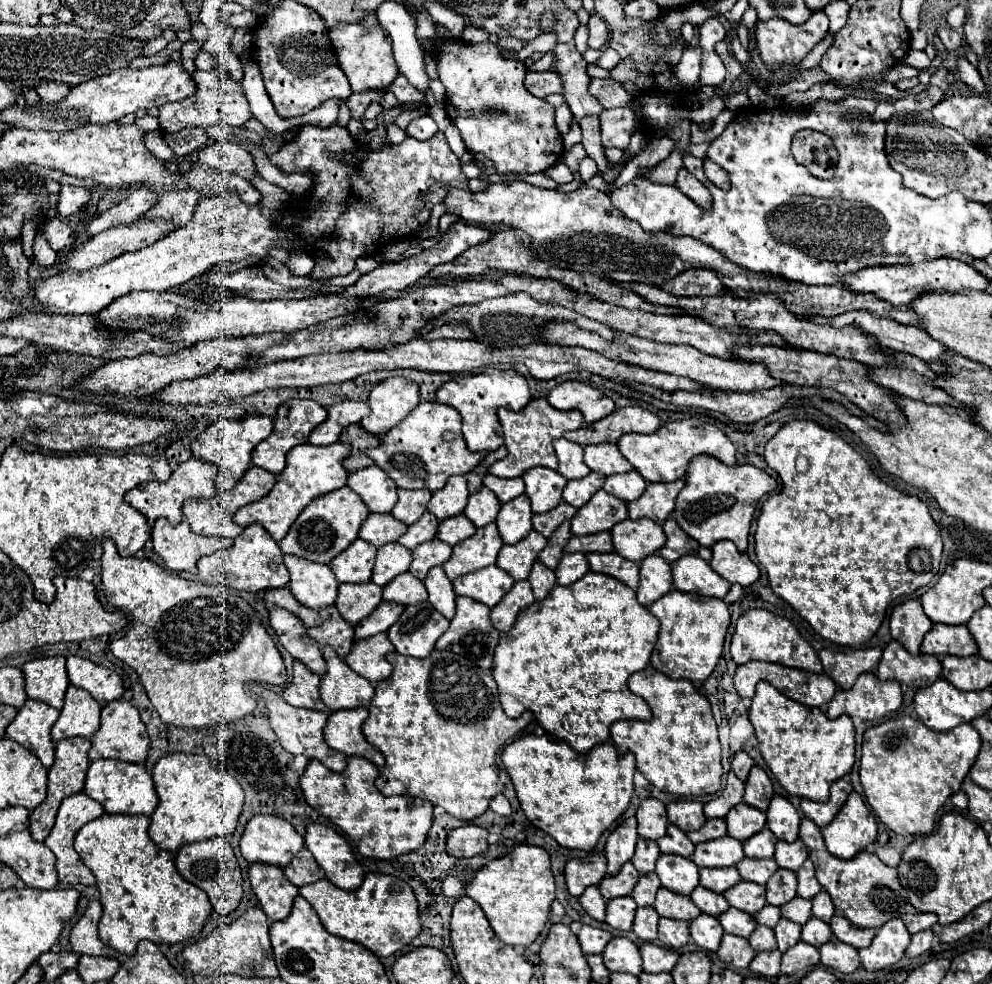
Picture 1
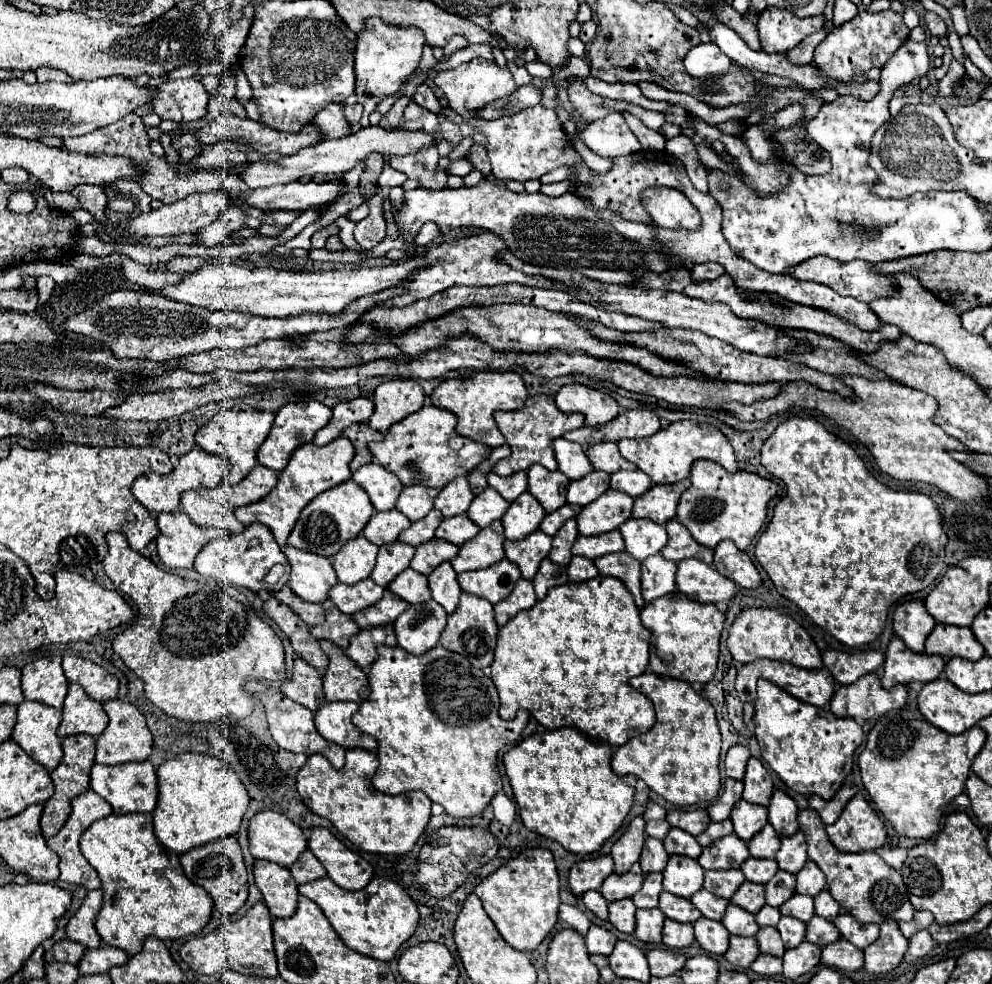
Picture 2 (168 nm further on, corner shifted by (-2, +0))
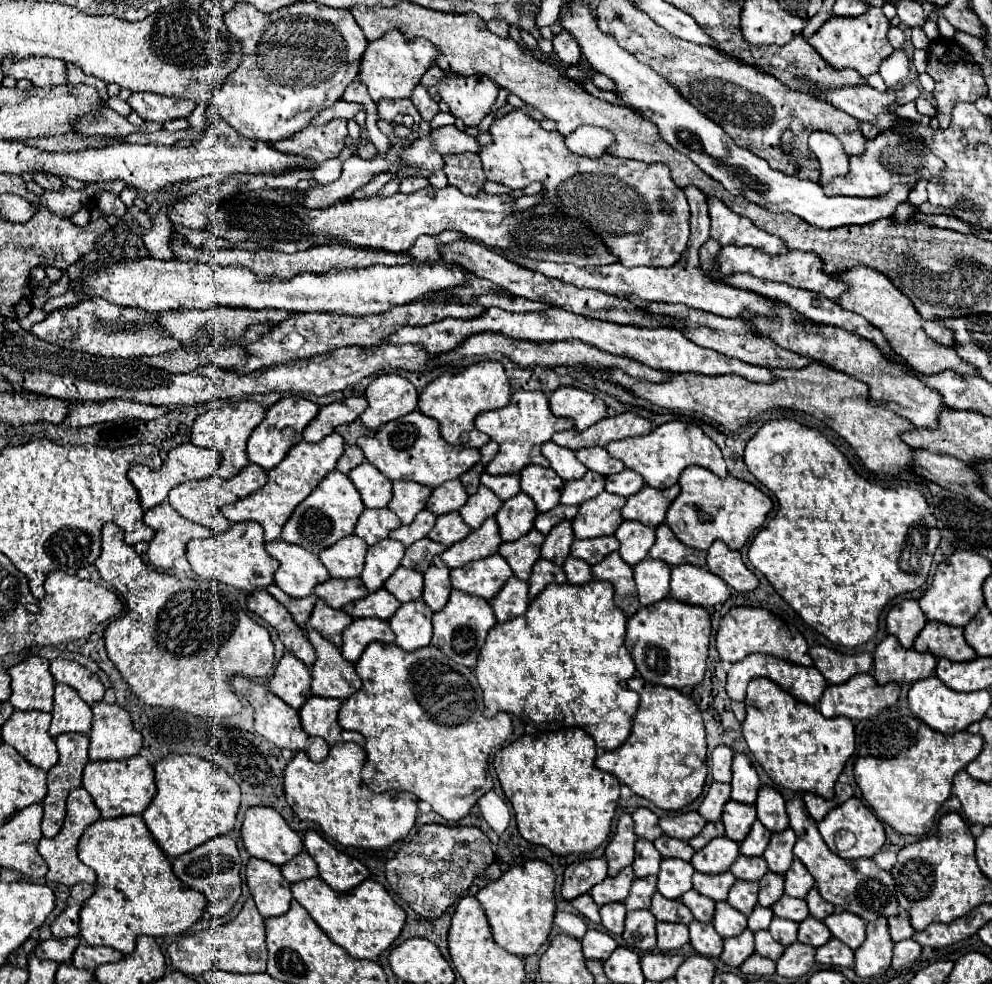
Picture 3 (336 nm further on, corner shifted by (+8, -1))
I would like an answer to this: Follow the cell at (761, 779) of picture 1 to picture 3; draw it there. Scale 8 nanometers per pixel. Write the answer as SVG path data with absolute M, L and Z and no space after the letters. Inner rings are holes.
M736 754L732 760L732 800L742 804L754 804L760 788L758 772L752 766L748 754Z

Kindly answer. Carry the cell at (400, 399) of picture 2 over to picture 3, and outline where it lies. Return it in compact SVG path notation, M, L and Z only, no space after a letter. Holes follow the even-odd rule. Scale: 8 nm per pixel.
M400 374L378 376L368 384L364 396L368 400L368 408L362 412L360 422L372 430L414 412L418 404L418 390Z

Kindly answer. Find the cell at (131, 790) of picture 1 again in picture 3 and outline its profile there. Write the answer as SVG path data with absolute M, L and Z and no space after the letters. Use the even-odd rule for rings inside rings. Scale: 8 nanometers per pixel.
M134 756L122 762L98 760L88 762L84 768L82 786L92 794L102 818L118 818L128 814L142 814L156 794L154 766L144 756Z

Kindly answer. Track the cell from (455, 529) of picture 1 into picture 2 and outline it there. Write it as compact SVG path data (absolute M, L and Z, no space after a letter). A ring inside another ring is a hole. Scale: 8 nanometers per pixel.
M462 513L462 515L444 519L440 523L440 527L436 529L436 537L444 539L444 541L452 541L454 545L462 545L462 543L470 541L472 537L476 537L478 531L480 531L480 527L476 523L472 523L466 513Z

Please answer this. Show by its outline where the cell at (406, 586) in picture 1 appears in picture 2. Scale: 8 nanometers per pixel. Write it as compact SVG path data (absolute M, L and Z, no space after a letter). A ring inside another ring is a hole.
M404 569L390 585L388 589L398 595L400 599L408 603L420 603L430 599L430 589L428 589L428 577L416 573L414 569Z

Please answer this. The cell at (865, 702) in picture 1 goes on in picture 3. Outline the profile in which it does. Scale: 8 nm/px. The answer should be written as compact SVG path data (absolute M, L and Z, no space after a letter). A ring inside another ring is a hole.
M870 674L852 676L846 684L828 686L822 694L818 710L826 716L870 718L884 708L896 704L900 686L896 682L878 684Z

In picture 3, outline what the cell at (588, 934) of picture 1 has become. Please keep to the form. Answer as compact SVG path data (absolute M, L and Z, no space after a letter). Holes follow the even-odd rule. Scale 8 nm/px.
M588 930L586 936L582 938L582 948L584 948L584 956L592 958L592 960L606 960L606 956L610 956L616 950L616 940L600 930Z

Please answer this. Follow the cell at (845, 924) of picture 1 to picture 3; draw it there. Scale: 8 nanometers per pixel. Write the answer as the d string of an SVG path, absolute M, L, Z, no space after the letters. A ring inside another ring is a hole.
M846 910L834 912L824 920L824 924L830 928L834 938L842 940L852 950L856 950L864 942L866 922L862 918L858 918L856 914L852 914L852 912L846 912Z

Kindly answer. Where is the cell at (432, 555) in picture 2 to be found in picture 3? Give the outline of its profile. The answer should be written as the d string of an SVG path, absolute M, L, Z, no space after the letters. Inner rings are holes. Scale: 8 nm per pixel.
M422 538L422 540L418 540L406 548L406 554L402 558L402 566L418 570L418 572L426 572L426 568L430 566L430 560L434 556L442 554L444 550L446 550L444 544L434 542L430 538Z

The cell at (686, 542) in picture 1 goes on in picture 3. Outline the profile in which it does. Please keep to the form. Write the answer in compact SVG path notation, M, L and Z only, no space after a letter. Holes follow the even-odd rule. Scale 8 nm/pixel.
M660 524L656 528L656 542L650 550L650 556L670 566L678 566L678 564L704 566L706 564L706 552L682 544L666 524Z

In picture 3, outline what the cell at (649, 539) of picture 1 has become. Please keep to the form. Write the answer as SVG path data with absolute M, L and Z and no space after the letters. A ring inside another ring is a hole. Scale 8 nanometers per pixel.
M622 522L614 536L620 540L622 560L630 566L644 560L654 544L654 530L642 522Z

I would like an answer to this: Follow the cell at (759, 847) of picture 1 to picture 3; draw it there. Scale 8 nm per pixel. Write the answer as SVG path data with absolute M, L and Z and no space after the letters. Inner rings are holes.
M756 820L752 824L748 836L740 842L740 854L744 854L744 856L762 856L768 842L770 842L770 836L772 836L772 832L766 830L762 822Z

